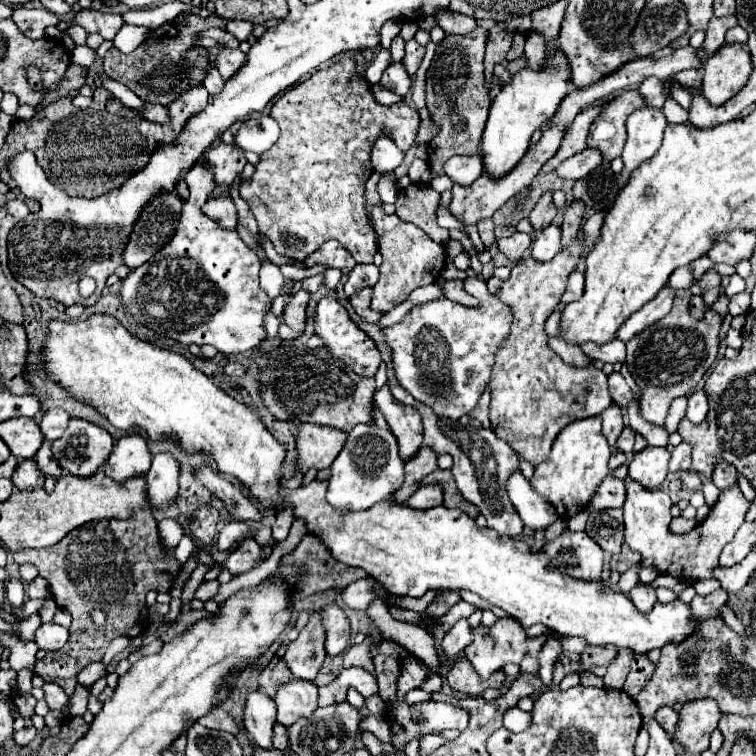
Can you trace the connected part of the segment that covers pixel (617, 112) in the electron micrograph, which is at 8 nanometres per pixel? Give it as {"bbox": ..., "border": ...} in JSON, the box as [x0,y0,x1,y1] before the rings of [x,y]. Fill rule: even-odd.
{"bbox":[587,91,645,163],"border":[[[625,91],[619,97],[611,99],[611,103],[603,109],[603,113],[591,125],[587,147],[599,149],[603,155],[603,161],[607,163],[613,161],[615,157],[621,157],[621,149],[627,139],[625,121],[629,113],[633,113],[637,107],[645,107],[637,91]]]}

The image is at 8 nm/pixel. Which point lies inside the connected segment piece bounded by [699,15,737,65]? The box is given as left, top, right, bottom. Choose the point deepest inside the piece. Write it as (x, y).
(715, 37)

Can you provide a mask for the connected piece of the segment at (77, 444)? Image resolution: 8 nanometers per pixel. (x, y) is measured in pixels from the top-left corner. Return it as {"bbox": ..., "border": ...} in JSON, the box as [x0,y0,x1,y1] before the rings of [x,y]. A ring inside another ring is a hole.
{"bbox":[51,419,113,477],"border":[[[71,419],[63,437],[51,445],[53,457],[67,473],[75,477],[95,475],[113,451],[111,435],[83,419]]]}

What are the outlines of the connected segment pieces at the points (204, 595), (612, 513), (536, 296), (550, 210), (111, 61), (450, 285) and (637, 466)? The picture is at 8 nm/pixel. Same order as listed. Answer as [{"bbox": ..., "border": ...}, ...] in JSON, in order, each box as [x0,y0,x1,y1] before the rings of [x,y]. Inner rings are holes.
[{"bbox":[195,580,220,602],"border":[[[217,580],[203,582],[195,593],[195,599],[206,602],[218,593],[219,586],[220,583]]]},{"bbox":[587,509,623,553],"border":[[[621,509],[591,511],[587,521],[587,535],[599,543],[607,553],[619,553],[623,545],[623,513]]]},{"bbox":[487,231,611,465],"border":[[[579,231],[579,235],[563,247],[563,251],[557,253],[555,259],[549,263],[539,263],[533,257],[523,257],[513,269],[511,277],[501,281],[497,277],[491,277],[487,281],[487,287],[491,293],[495,293],[503,303],[507,303],[513,311],[513,325],[511,333],[505,341],[505,347],[499,349],[495,355],[495,367],[491,371],[491,429],[497,437],[507,441],[521,457],[525,457],[531,465],[539,465],[547,455],[549,449],[557,437],[557,433],[567,427],[569,423],[585,417],[601,415],[607,405],[611,405],[611,395],[607,393],[607,375],[601,369],[589,367],[575,367],[567,365],[549,345],[547,345],[547,333],[545,333],[545,321],[555,311],[555,307],[561,301],[561,295],[567,287],[567,277],[577,269],[577,263],[583,255],[585,247],[585,235]]]},{"bbox":[531,193,557,231],"border":[[[545,193],[545,195],[539,199],[539,203],[535,205],[535,209],[531,211],[533,231],[539,231],[539,229],[547,227],[547,225],[553,221],[555,213],[557,213],[557,209],[555,209],[555,205],[553,205],[553,201],[551,201],[551,193]]]},{"bbox":[103,15,227,105],"border":[[[189,15],[187,23],[189,23],[187,27],[183,27],[177,21],[169,21],[169,23],[161,25],[159,29],[151,31],[149,37],[145,39],[145,43],[141,43],[139,49],[135,49],[129,55],[123,55],[119,49],[111,47],[103,57],[105,75],[127,85],[143,101],[159,101],[161,105],[169,105],[171,101],[175,101],[175,97],[179,97],[179,93],[191,89],[191,85],[201,85],[203,69],[207,69],[207,65],[215,65],[215,63],[211,63],[211,59],[203,47],[191,47],[191,45],[197,41],[197,33],[201,33],[213,25],[225,27],[227,21],[217,15],[209,15],[205,19],[197,17],[197,15]]]},{"bbox":[437,279,479,307],"border":[[[437,279],[437,285],[441,287],[443,295],[459,305],[465,305],[465,307],[479,307],[479,299],[471,297],[465,289],[463,289],[463,281],[455,279],[455,281],[447,281],[447,279]]]},{"bbox":[629,447,669,489],"border":[[[645,447],[633,455],[629,465],[629,477],[639,481],[647,489],[659,487],[667,477],[669,451],[665,447]]]}]

